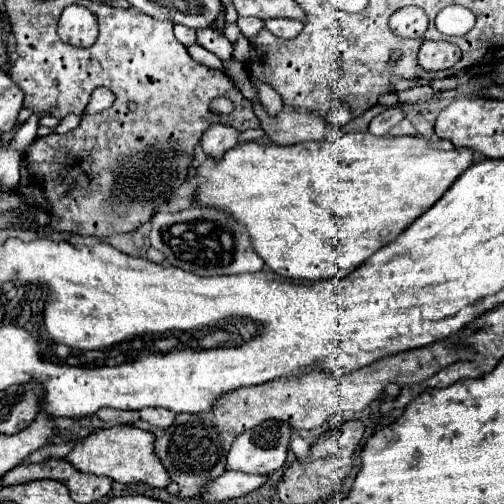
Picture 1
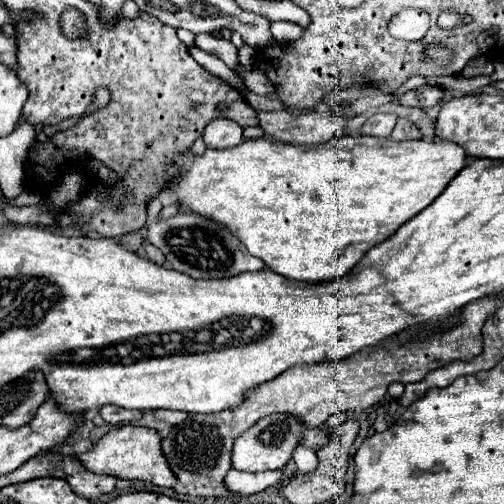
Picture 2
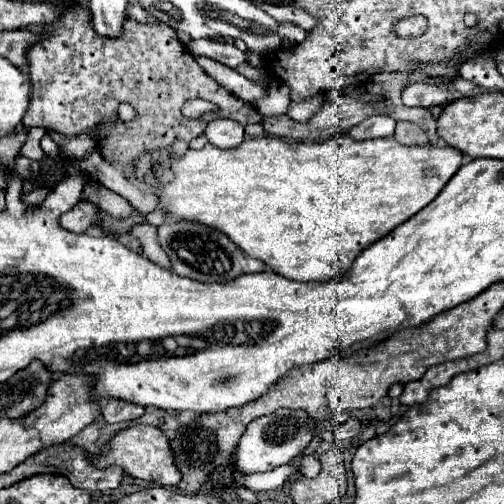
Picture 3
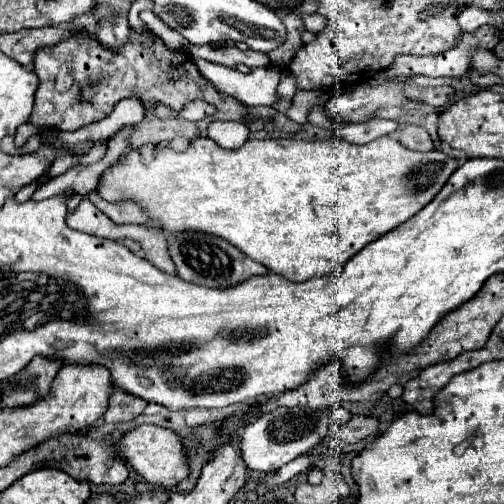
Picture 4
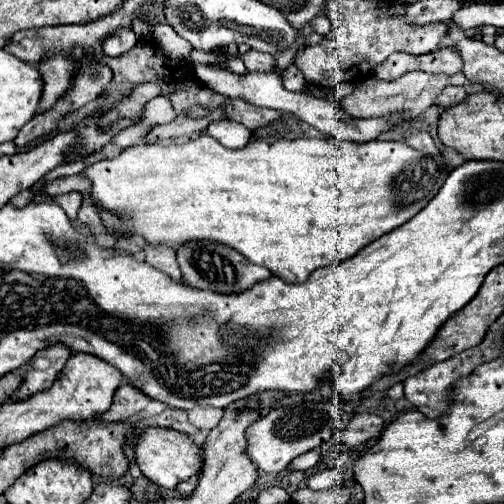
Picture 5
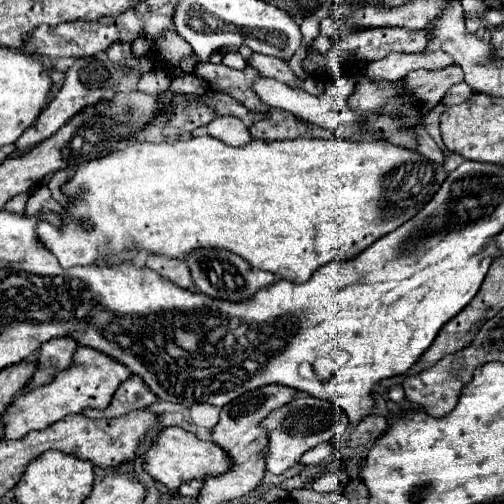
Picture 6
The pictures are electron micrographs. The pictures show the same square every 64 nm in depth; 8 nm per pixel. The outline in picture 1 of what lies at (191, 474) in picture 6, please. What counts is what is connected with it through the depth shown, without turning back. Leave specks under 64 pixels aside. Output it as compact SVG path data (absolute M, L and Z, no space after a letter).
M110 426L90 436L78 440L74 448L64 458L80 472L90 472L96 476L108 476L114 482L130 484L130 482L146 482L154 488L166 488L170 482L168 472L162 462L154 454L154 434L140 430L136 426Z

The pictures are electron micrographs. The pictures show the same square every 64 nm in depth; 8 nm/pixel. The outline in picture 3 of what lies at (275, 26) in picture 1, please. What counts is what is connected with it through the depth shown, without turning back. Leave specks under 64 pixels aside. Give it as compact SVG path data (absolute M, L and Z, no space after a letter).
M280 24L278 32L282 40L290 40L290 42L302 42L306 38L306 30L302 30L296 24Z

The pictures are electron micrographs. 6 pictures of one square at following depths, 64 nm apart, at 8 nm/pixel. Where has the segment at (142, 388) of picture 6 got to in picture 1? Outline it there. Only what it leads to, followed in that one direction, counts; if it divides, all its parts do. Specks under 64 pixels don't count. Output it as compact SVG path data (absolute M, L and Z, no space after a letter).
M102 408L100 412L96 412L96 416L106 422L106 424L134 424L140 414L138 412L124 412L124 410L116 410L116 408Z

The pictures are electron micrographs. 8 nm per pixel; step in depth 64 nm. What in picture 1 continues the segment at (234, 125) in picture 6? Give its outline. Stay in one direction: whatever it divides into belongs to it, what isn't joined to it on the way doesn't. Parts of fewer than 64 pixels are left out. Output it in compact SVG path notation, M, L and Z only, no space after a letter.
M214 124L204 132L200 144L202 144L202 150L206 156L220 160L224 156L224 152L228 152L230 148L234 148L238 144L238 130L234 130L232 126Z

